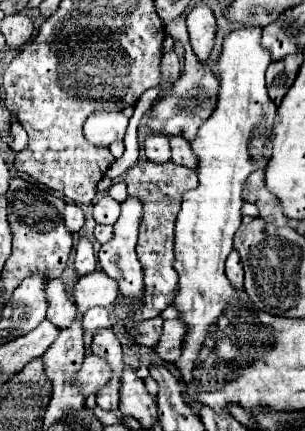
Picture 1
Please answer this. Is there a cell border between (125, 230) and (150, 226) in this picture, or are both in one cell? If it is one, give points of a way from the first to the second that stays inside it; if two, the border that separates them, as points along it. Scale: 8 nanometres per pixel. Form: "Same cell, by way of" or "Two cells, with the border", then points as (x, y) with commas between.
Two cells, with the border (128, 196), (140, 198), (143, 203), (143, 219), (139, 226), (136, 243), (136, 253), (144, 274), (145, 297), (142, 308)

